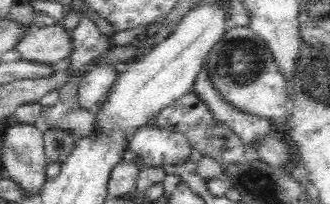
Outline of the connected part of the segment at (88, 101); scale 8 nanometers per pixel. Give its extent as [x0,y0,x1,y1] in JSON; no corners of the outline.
[78,59,117,113]

